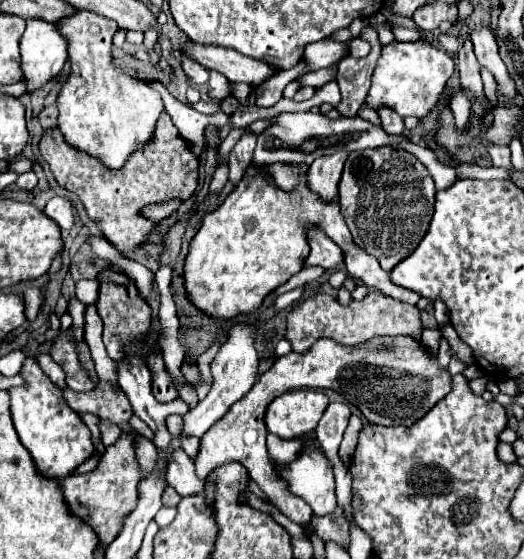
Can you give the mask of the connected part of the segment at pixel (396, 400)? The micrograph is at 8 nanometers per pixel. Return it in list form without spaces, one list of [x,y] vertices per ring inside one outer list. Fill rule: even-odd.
[[[375,337],[357,347],[345,347],[333,339],[319,339],[303,355],[289,355],[291,343],[279,339],[275,343],[277,361],[259,377],[255,387],[235,403],[229,413],[201,437],[201,449],[195,459],[195,469],[201,479],[205,479],[217,465],[239,461],[245,465],[249,477],[261,487],[265,497],[279,507],[291,521],[305,525],[313,511],[301,499],[287,491],[287,483],[279,479],[273,463],[267,459],[265,447],[265,409],[269,403],[291,389],[333,389],[347,397],[369,423],[399,427],[413,425],[419,421],[437,401],[441,401],[451,391],[451,375],[447,369],[441,369],[437,359],[433,359],[421,343],[411,337]]]

